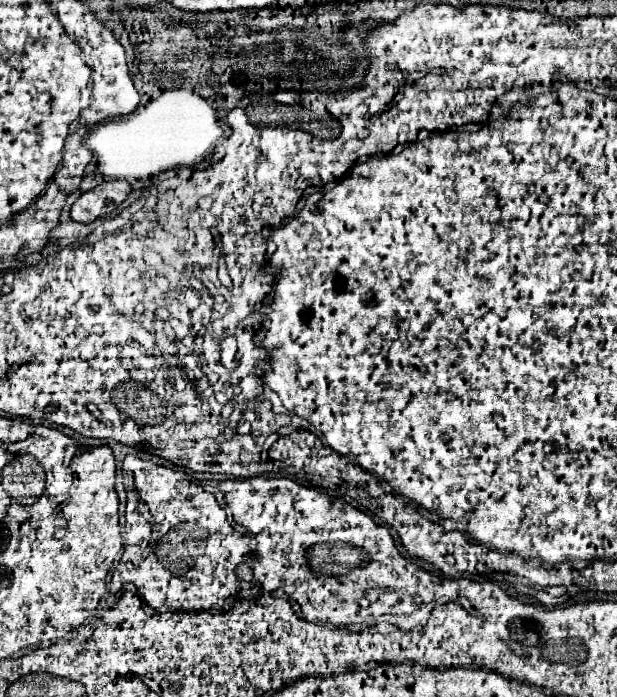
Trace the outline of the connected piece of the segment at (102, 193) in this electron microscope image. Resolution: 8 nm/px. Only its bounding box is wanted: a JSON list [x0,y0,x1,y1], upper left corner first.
[69,180,131,224]

